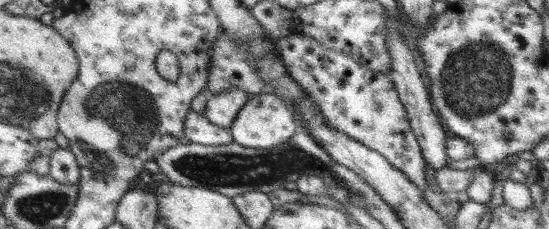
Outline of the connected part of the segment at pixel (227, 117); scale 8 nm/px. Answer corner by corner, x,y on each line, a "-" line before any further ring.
231,88
209,97
205,115
222,128
230,129
242,107
251,99
249,92

